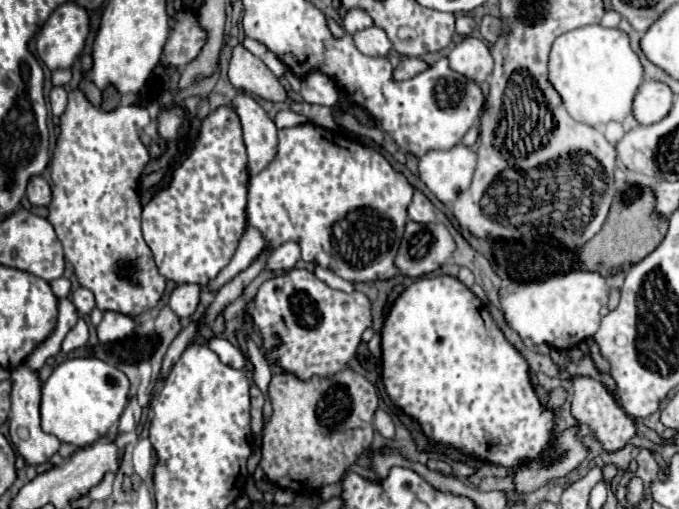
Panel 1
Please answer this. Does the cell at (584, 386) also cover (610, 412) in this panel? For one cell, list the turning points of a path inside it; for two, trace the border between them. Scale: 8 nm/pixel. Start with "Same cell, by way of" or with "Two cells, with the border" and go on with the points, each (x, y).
Same cell, by way of (598, 400)

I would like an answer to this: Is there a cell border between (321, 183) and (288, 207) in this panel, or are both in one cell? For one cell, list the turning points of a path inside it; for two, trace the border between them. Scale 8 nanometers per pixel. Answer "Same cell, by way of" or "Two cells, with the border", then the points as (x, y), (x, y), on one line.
Same cell, by way of (304, 195)

